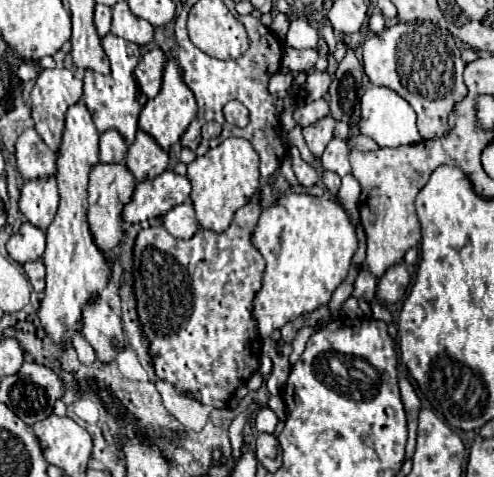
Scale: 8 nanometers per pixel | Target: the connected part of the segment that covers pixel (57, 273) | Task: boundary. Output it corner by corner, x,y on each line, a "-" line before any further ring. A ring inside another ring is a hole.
79,100
77,104
69,106
65,112
65,128
63,128
63,138
61,138
61,146
57,150
57,186
59,186
59,210
55,214
55,220
51,222
51,226
47,228
47,248
43,254
43,264
47,268
47,286
45,286
45,296
39,304
37,316
41,320
41,326
45,330
45,334
59,346
69,346
71,344
71,336
81,332
81,312
83,308
107,286
111,270
107,264
105,254
99,250
99,246
95,244
91,230
89,230
89,222
87,222
87,184
89,184
89,170
93,168
93,164
99,162
99,132
93,124
93,118
85,106
83,100

